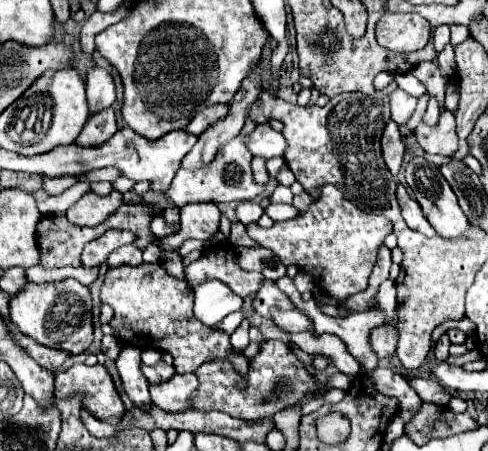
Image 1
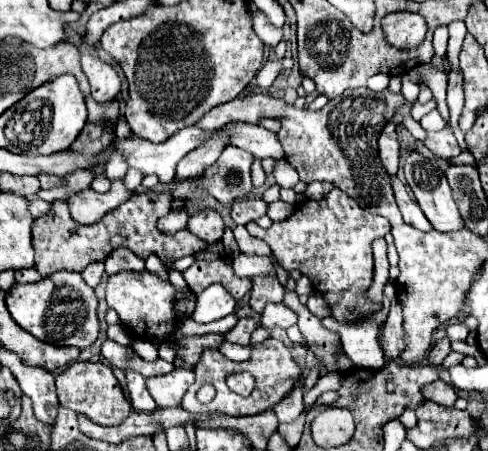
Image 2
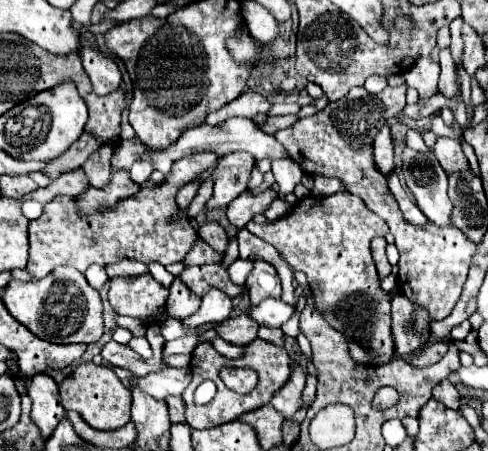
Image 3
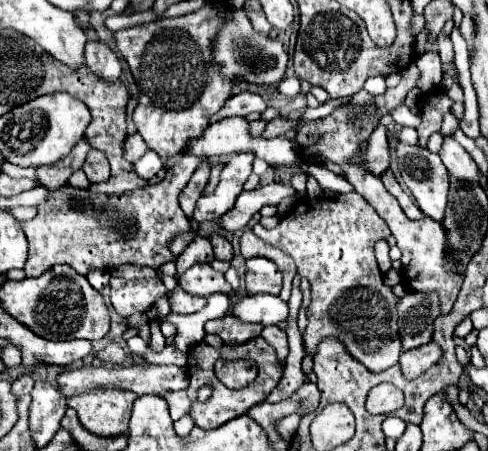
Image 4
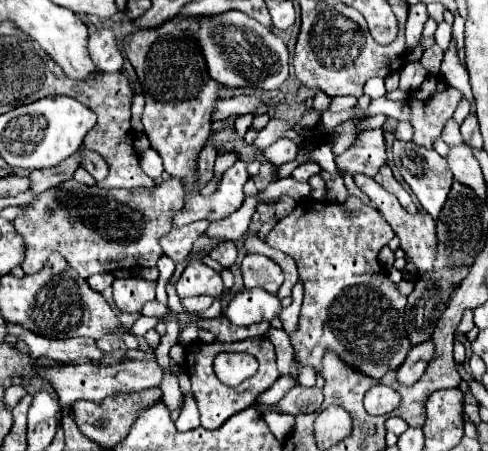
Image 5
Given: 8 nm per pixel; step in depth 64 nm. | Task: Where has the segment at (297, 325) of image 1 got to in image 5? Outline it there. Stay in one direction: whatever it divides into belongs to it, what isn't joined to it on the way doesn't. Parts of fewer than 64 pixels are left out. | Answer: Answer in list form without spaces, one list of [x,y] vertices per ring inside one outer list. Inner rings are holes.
[[[244,288],[234,294],[234,298],[226,304],[224,316],[236,326],[250,326],[260,320],[274,320],[282,310],[280,300],[274,294],[268,294],[260,288]]]

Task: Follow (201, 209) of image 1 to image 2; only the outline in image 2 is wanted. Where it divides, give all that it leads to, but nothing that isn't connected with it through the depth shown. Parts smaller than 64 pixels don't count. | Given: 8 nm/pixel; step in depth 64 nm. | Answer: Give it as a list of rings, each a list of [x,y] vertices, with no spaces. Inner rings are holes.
[[[202,210],[200,214],[192,214],[192,218],[188,220],[188,230],[204,242],[216,244],[222,240],[224,222],[216,210]]]

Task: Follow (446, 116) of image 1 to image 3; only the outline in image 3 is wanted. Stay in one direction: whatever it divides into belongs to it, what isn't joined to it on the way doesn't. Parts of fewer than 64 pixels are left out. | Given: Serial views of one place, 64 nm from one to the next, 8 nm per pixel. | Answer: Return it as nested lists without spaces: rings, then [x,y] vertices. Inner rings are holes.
[[[438,138],[436,142],[436,158],[442,164],[442,168],[452,174],[452,172],[466,172],[470,170],[470,164],[462,152],[462,146],[458,140],[452,138]]]

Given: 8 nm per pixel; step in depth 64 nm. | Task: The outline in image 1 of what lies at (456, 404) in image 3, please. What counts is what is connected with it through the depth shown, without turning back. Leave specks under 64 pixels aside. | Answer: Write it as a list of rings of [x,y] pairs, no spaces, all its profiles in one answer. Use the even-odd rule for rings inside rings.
[[[414,378],[410,382],[410,386],[418,392],[422,402],[434,402],[440,406],[448,406],[448,402],[452,400],[452,394],[448,390],[444,390],[442,384],[432,378]]]

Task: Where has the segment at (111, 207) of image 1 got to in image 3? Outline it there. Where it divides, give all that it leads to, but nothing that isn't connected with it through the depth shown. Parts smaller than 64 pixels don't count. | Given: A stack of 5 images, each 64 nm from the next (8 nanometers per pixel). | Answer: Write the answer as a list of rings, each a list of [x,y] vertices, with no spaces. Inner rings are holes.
[[[112,170],[112,178],[104,188],[90,186],[84,194],[80,194],[80,210],[84,214],[90,214],[98,204],[116,204],[118,200],[136,194],[138,188],[140,184],[130,178],[128,170]]]

